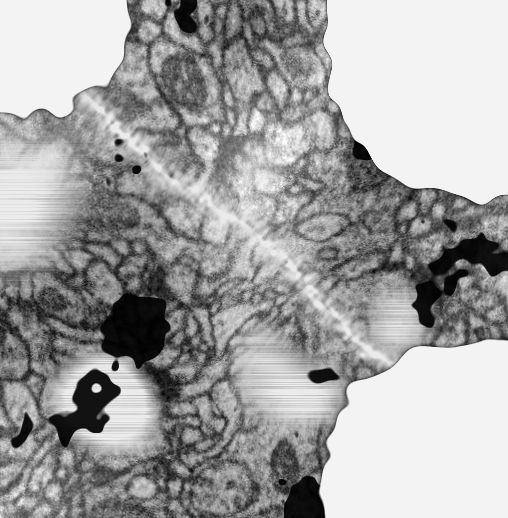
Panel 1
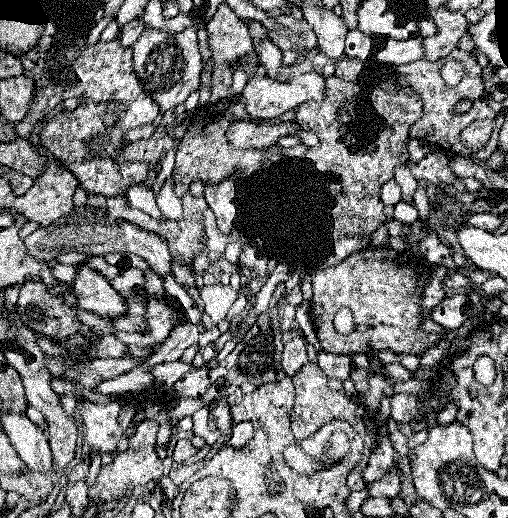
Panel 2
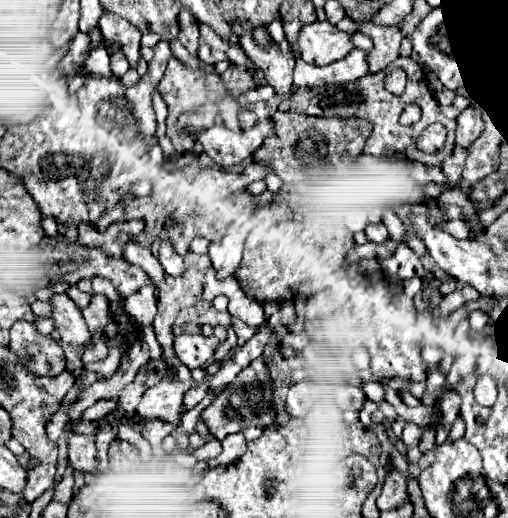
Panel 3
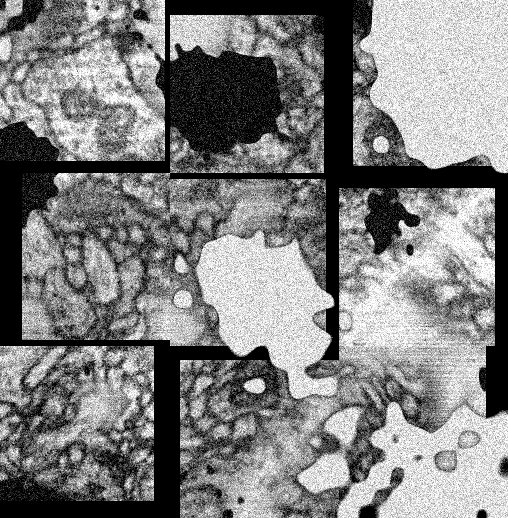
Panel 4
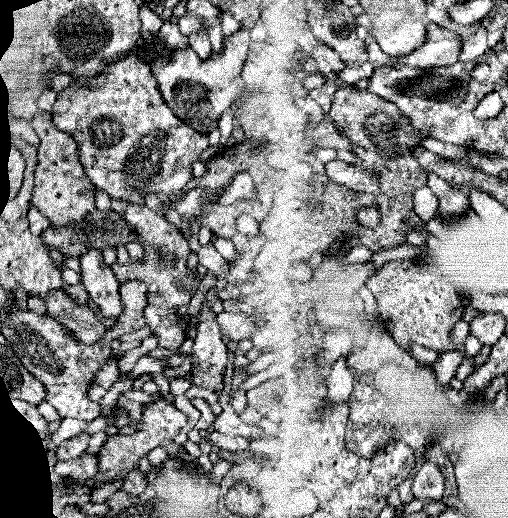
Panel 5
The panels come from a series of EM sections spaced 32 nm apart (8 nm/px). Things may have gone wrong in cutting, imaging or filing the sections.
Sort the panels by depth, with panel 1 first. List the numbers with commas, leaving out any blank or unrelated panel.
1, 2, 3, 4, 5

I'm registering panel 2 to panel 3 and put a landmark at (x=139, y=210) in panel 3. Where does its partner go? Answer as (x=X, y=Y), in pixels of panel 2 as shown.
(x=144, y=154)

